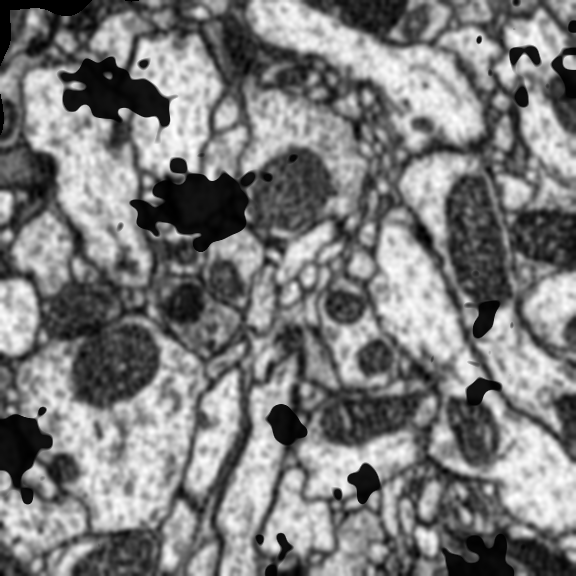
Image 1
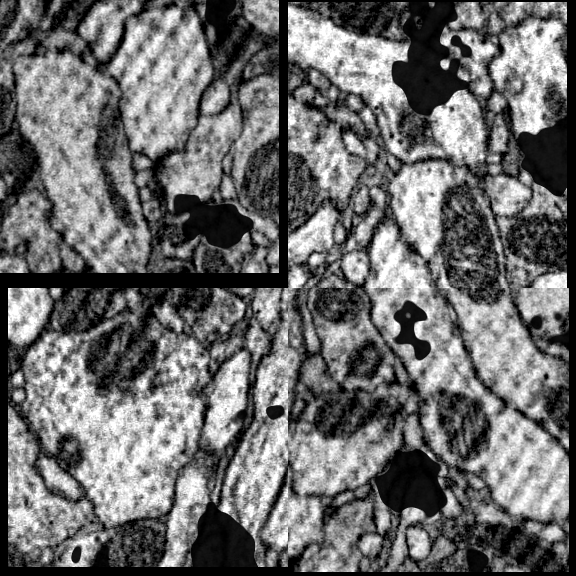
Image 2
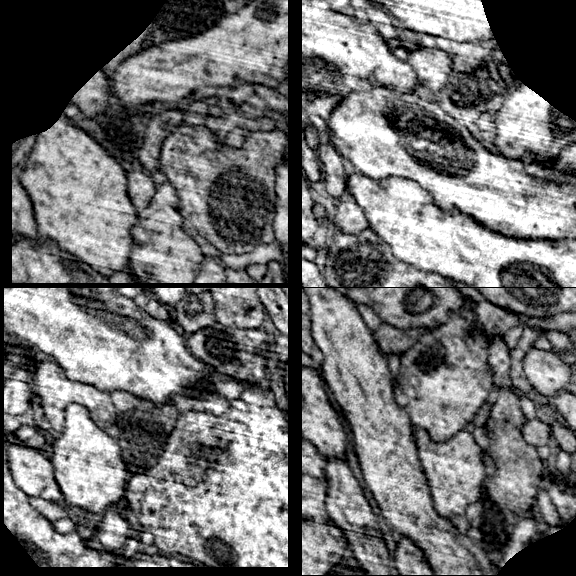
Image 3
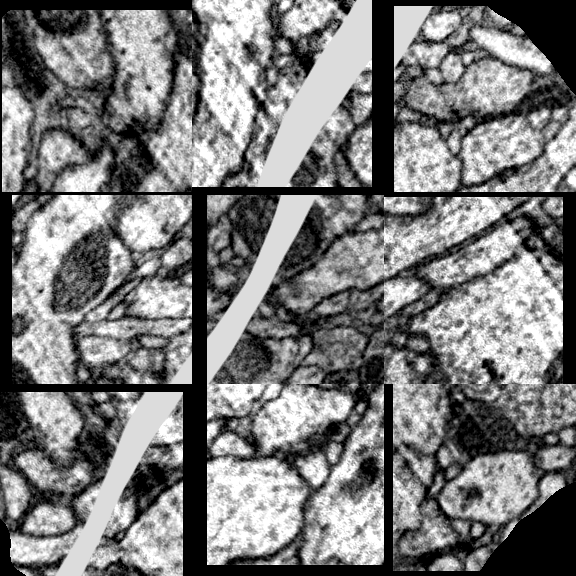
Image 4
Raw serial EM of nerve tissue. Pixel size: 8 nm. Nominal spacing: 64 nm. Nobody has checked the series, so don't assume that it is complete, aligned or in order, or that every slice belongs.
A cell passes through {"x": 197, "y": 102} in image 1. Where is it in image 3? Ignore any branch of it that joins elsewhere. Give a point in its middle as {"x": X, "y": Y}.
{"x": 81, "y": 196}

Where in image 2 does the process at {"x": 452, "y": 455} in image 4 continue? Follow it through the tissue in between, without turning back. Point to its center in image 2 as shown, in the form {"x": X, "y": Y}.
{"x": 71, "y": 261}

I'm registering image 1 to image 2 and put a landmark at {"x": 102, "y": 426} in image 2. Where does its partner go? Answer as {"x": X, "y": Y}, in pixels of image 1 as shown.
{"x": 95, "y": 436}

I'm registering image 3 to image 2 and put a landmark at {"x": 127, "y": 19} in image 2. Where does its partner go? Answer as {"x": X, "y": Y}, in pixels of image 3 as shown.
{"x": 24, "y": 179}

